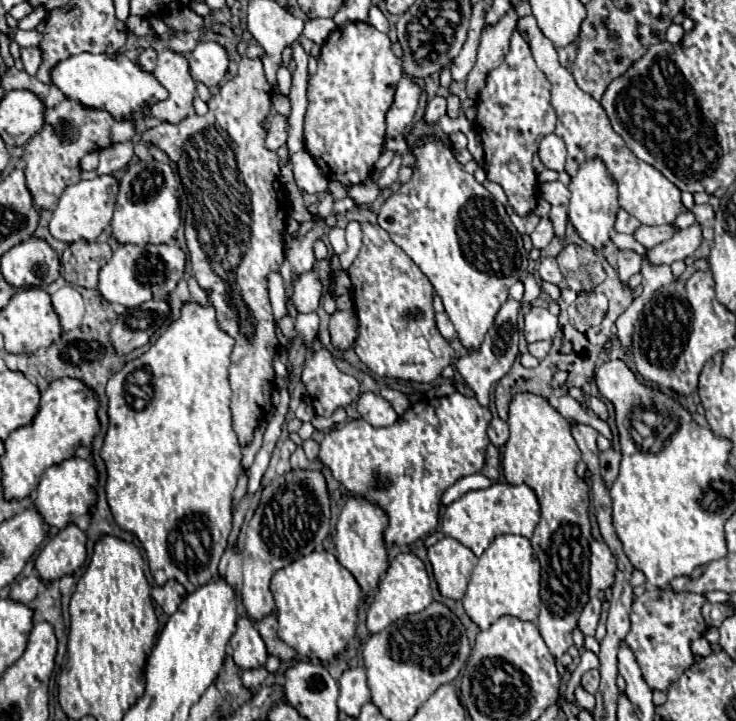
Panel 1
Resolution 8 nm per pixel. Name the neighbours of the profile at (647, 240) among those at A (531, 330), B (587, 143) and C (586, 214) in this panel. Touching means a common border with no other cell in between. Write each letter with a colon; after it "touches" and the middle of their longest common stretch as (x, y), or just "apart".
A: apart
B: touches (656, 225)
C: apart

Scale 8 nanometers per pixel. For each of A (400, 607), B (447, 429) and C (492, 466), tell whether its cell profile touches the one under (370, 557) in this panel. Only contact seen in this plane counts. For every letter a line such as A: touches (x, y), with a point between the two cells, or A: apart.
A: touches (377, 584)
B: touches (380, 507)
C: apart

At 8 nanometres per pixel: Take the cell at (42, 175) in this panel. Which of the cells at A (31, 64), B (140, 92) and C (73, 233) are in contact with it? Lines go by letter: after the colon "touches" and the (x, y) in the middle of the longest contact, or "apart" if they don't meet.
A: apart
B: touches (99, 108)
C: touches (63, 191)

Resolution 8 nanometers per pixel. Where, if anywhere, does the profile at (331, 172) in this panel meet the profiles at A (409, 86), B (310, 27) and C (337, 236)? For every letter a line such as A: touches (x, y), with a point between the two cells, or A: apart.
A: touches (390, 106)
B: touches (328, 36)
C: apart

